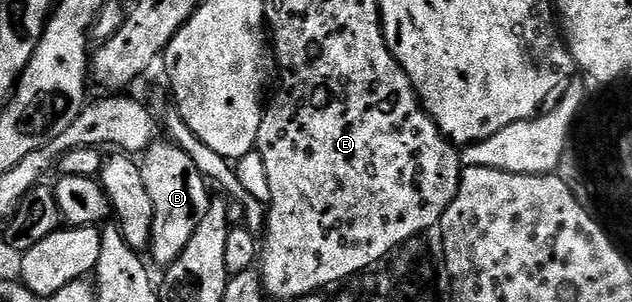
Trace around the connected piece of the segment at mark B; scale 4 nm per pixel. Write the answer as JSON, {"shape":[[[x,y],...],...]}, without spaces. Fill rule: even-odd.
{"shape":[[[170,141],[150,143],[139,166],[143,173],[143,185],[147,185],[147,193],[151,193],[153,206],[153,228],[148,254],[153,255],[158,268],[164,269],[177,260],[179,253],[183,253],[187,241],[191,241],[191,233],[195,233],[199,221],[203,221],[211,202],[211,187],[191,157]]]}

